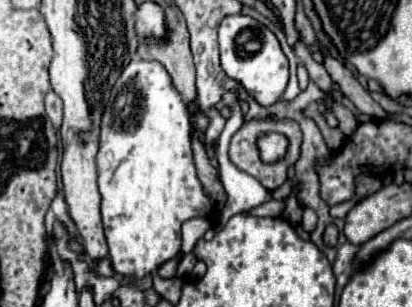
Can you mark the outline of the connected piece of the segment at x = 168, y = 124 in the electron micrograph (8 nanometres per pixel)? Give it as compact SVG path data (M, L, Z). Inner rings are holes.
M131 60L115 82L103 112L97 168L109 258L121 276L137 280L175 258L181 248L181 224L211 210L195 174L185 102L159 62Z

